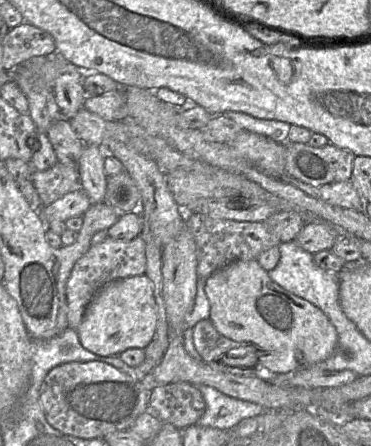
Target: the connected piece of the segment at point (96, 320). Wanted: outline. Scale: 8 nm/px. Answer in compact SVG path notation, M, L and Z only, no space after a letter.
M143 274L116 279L102 286L87 306L76 331L88 351L99 356L119 356L130 348L146 348L154 339L157 320L152 282Z

